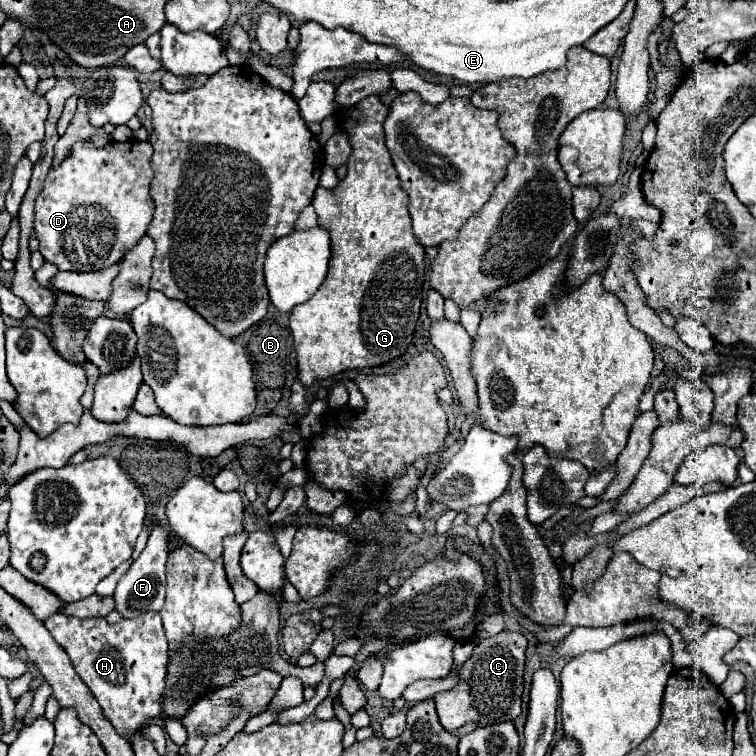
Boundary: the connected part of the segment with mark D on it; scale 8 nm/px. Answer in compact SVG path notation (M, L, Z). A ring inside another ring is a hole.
M128 139L124 143L110 141L104 147L94 147L92 141L74 143L70 155L56 167L50 167L34 209L34 233L40 241L40 253L44 261L56 265L62 271L100 271L114 263L120 263L124 253L130 251L146 233L150 217L154 213L154 201L150 197L152 171L152 145L148 141Z

